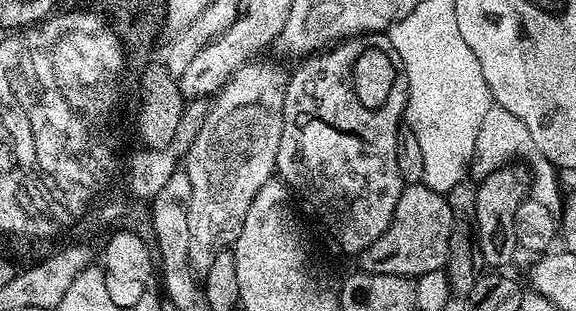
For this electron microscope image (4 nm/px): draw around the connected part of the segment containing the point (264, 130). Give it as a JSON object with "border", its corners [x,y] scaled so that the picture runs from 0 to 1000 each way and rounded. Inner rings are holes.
{"border":[[[439,196],[420,209],[398,248],[396,267],[366,322],[358,376],[344,415],[344,441],[326,469],[323,547],[330,569],[330,659],[326,733],[330,736],[330,852],[342,887],[354,887],[378,814],[398,804],[420,749],[420,711],[427,711],[427,672],[434,646],[448,633],[455,595],[479,563],[483,453],[493,399],[493,277],[500,270],[497,228],[476,203]]]}

